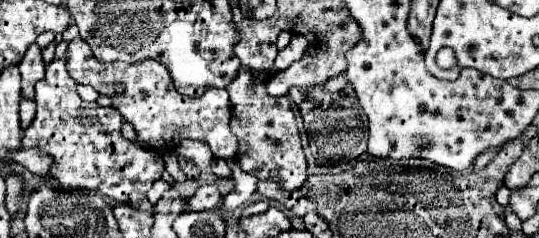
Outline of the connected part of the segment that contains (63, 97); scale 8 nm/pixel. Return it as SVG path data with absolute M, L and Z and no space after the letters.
M60 41L56 45L56 57L46 65L46 77L40 79L36 85L34 101L36 101L38 109L36 109L36 117L32 119L30 127L22 135L22 149L40 149L40 151L52 155L54 163L52 163L48 177L54 179L56 185L60 185L60 187L88 189L90 193L110 197L112 201L118 201L118 203L126 203L132 191L148 193L152 183L156 179L160 179L160 175L162 175L162 169L164 169L162 155L148 153L140 145L134 145L134 141L128 141L122 137L122 133L120 133L122 115L118 113L118 109L102 107L98 103L88 103L84 99L80 99L80 95L76 91L78 83L66 71L66 49L68 49L68 41Z

